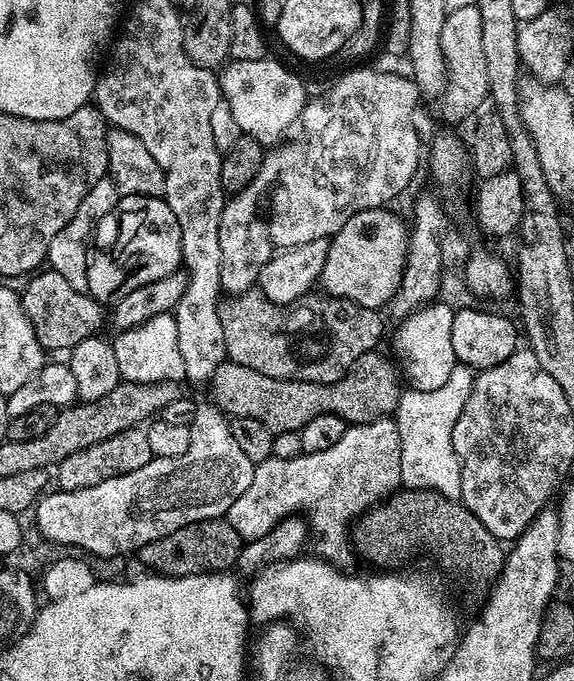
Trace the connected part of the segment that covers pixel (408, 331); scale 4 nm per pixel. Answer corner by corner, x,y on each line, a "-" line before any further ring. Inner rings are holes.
428,303
401,319
398,324
400,329
396,332
395,359
399,371
403,379
408,379
412,383
409,385
418,392
438,390
438,386
450,378
450,370
454,370
458,363
454,354
454,341
450,338
454,331
454,308
453,305
438,303

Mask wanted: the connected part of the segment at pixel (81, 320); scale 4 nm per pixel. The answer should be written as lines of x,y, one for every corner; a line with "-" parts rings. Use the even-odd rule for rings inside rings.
40,270
29,275
26,283
28,285
22,288
26,318
30,318
34,334
38,334
38,342
45,350
71,350
78,342
97,335
101,331
99,328
106,324
106,312
100,301
89,296
87,292
74,290
61,274

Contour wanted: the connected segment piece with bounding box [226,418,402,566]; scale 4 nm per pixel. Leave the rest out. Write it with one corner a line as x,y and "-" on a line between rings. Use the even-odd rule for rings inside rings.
381,418
368,424
353,424
334,446
330,446
330,450
305,452
294,458
271,455
256,465
250,486
236,499
234,506
230,506
226,519
234,526
234,530
238,530
240,537
251,541
269,534
286,517
305,512
311,539
316,539
315,555
337,566
344,566
348,560
348,544
350,548
350,529
356,517
367,512
373,504
387,500
401,487
401,470
402,446
395,419

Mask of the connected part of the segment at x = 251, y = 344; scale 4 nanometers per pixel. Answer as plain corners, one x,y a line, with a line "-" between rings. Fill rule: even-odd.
249,290
243,292
241,296
229,299
228,312
226,304
226,312
221,313
220,321
224,327
224,337
226,338
226,346
228,347
228,359
250,366
250,370
258,370
258,374
270,374
270,378
278,378
279,380
305,380
306,382
314,382
315,384
333,384
338,382
349,372
354,366
354,362
358,362
358,358
362,358
364,352
373,351
377,347
376,343
380,340
380,315
381,313
375,308
360,308
354,302
349,300
338,300
329,298
327,295
309,294
302,300
295,300
293,304
271,304
262,293
258,290

